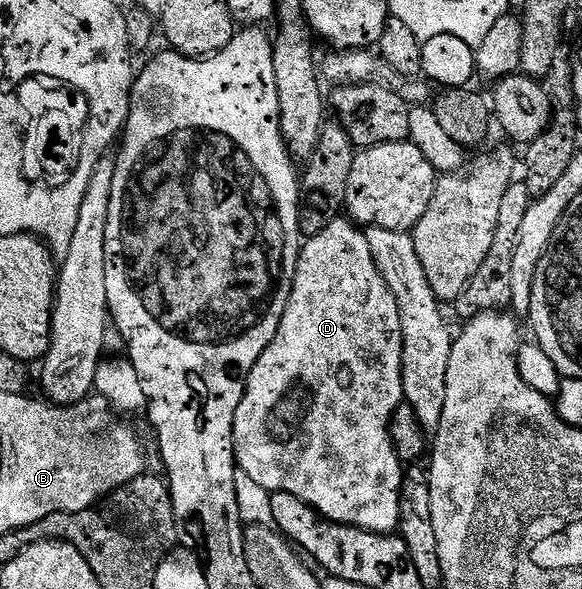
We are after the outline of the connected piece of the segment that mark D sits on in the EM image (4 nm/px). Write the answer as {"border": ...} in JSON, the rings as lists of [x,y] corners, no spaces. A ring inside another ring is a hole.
{"border":[[[340,219],[329,223],[325,231],[306,238],[299,251],[299,262],[293,279],[293,287],[289,295],[289,303],[283,312],[281,323],[277,327],[277,335],[269,347],[257,359],[253,371],[247,380],[245,395],[237,407],[237,415],[233,419],[233,443],[235,444],[235,464],[238,472],[249,475],[256,483],[261,483],[268,493],[288,493],[297,495],[309,507],[313,507],[325,519],[336,521],[338,525],[352,525],[370,533],[394,534],[399,528],[401,519],[401,499],[403,498],[403,475],[405,463],[397,455],[395,444],[391,438],[391,420],[403,399],[403,328],[401,327],[401,311],[397,307],[397,299],[393,299],[393,291],[385,283],[377,263],[373,259],[373,251],[369,249],[367,234],[350,219]]]}

